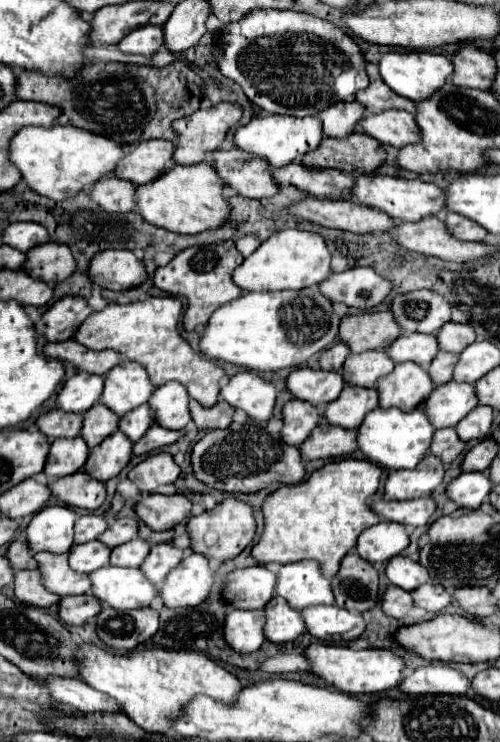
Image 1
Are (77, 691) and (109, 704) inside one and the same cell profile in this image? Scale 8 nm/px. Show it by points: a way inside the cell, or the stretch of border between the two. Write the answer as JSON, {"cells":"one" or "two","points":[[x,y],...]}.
{"cells":"one","points":[[93,701]]}

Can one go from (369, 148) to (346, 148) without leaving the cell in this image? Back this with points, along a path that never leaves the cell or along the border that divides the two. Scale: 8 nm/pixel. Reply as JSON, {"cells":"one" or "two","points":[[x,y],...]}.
{"cells":"one","points":[[347,149]]}

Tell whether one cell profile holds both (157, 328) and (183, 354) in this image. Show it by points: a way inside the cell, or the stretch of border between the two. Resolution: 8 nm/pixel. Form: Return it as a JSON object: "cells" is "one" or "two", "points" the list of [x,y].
{"cells":"one","points":[[161,350]]}

